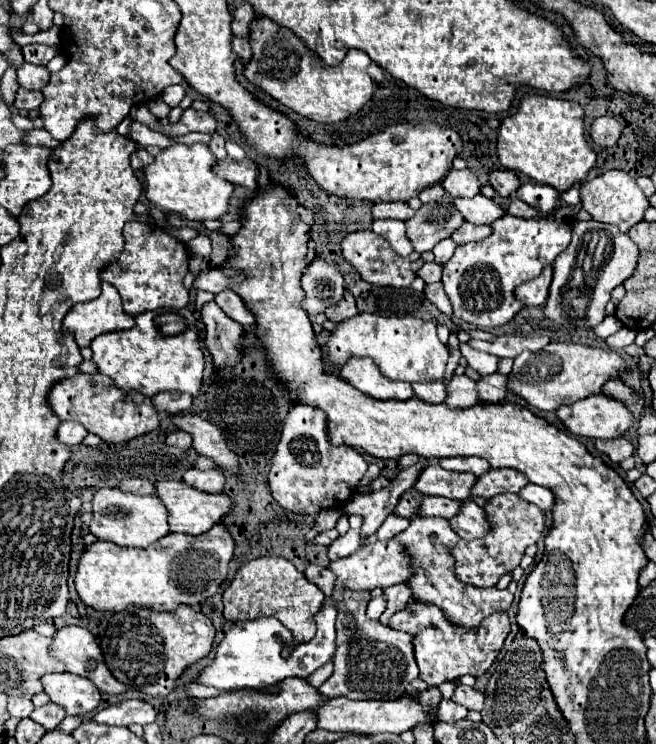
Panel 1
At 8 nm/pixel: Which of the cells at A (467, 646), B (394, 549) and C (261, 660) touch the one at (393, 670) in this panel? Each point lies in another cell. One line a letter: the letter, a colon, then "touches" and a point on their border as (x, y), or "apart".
A: touches (413, 646)
B: touches (349, 592)
C: touches (335, 631)

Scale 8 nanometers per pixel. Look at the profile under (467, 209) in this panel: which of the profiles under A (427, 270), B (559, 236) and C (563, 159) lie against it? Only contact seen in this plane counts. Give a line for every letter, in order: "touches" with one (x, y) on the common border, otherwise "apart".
A: apart
B: touches (497, 218)
C: apart

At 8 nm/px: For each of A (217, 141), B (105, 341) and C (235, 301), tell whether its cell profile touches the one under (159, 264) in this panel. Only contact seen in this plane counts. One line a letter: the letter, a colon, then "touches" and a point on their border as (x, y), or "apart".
A: apart
B: touches (160, 307)
C: apart

